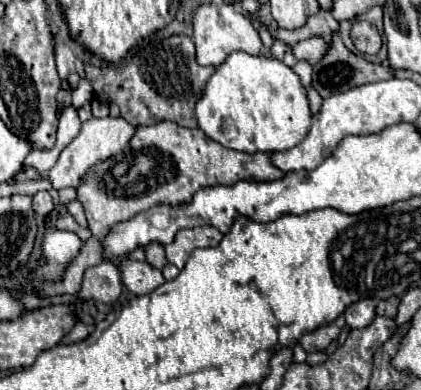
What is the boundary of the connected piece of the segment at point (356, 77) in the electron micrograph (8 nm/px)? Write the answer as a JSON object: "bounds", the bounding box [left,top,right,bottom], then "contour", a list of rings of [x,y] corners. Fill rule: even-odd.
{"bounds":[313,35,393,97],"contour":[[[339,35],[331,37],[331,49],[321,63],[313,65],[313,87],[321,97],[345,93],[357,85],[393,77],[383,65],[373,65],[363,57],[351,53]]]}

